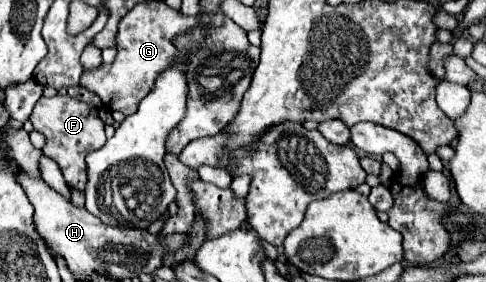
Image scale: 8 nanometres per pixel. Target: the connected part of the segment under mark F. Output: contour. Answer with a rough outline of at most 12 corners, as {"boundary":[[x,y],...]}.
{"boundary":[[42,96],[32,126],[70,188],[86,190],[86,156],[104,146],[90,104]]}

